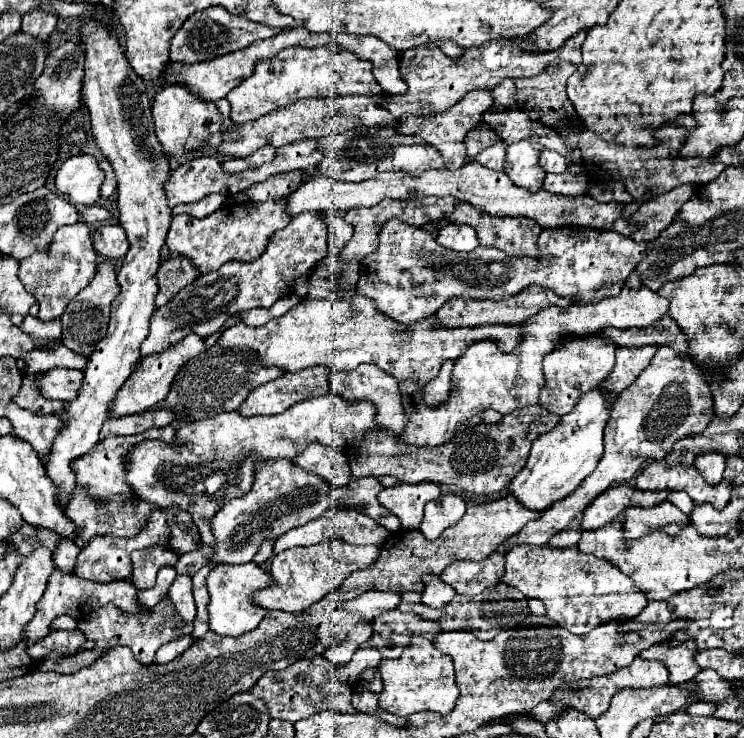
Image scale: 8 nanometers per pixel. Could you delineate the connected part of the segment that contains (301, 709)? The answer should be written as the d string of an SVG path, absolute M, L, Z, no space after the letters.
M316 656L312 660L302 658L286 670L266 672L254 684L254 688L250 692L254 696L258 696L260 700L264 700L272 718L288 720L288 722L298 722L302 718L308 718L312 714L316 714L316 712L322 712L322 710L356 712L352 702L350 702L352 690L342 682L334 682L334 666L324 656Z

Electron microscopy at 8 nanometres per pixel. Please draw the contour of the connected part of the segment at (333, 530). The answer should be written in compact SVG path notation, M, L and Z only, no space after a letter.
M334 508L334 510L328 510L326 514L322 514L320 518L310 520L310 522L304 524L304 526L292 528L290 532L282 534L280 538L276 538L276 542L274 542L274 554L280 554L280 552L284 552L284 550L288 550L288 548L294 548L294 546L320 544L322 540L328 540L328 538L346 540L346 542L350 542L350 544L382 544L382 542L388 538L388 530L382 528L380 524L376 524L372 518L368 518L366 514L362 514L362 512L358 512L358 510Z

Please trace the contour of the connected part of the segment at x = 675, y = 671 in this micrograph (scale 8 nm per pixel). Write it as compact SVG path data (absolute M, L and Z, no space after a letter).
M686 640L684 644L654 644L648 650L640 654L640 658L646 660L660 660L666 664L670 672L670 684L682 684L692 680L698 674L698 664L694 662L696 644L692 640Z

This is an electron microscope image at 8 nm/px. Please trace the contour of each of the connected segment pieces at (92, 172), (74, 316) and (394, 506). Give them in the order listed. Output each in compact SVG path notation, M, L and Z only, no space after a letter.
M88 154L70 156L56 174L56 188L70 204L92 206L100 198L104 172L98 160Z
M110 262L100 264L96 268L94 280L84 290L80 290L80 294L76 294L76 298L68 304L66 312L62 314L62 342L66 344L66 348L70 348L76 354L90 356L98 340L102 340L106 334L106 326L110 320L110 304L118 296L118 292L120 292L120 286L116 282L114 266Z
M430 482L420 484L398 484L394 488L384 488L378 494L378 502L396 514L406 530L418 530L422 524L422 512L426 502L436 500L440 488Z

